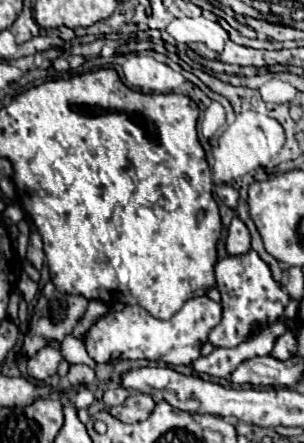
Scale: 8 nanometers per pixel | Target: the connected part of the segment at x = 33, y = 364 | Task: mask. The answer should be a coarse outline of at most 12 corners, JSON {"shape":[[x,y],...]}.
{"shape":[[47,345],[27,363],[27,373],[43,381],[57,373],[61,351]]}

